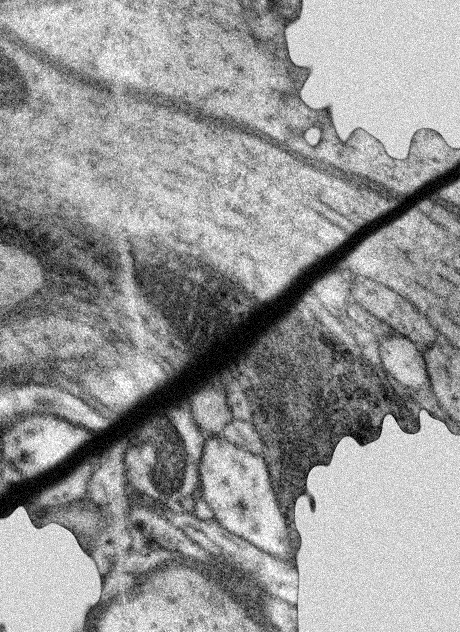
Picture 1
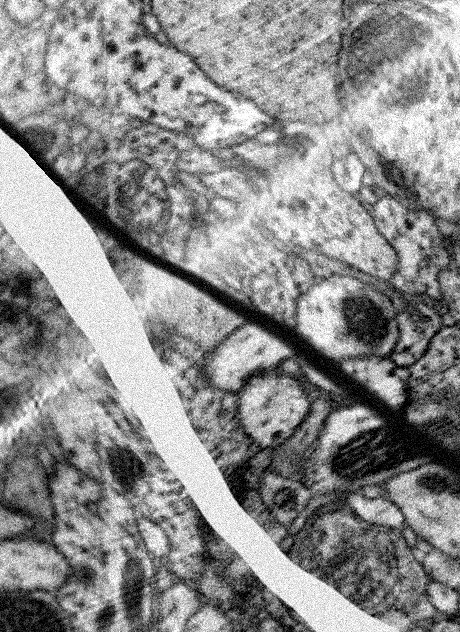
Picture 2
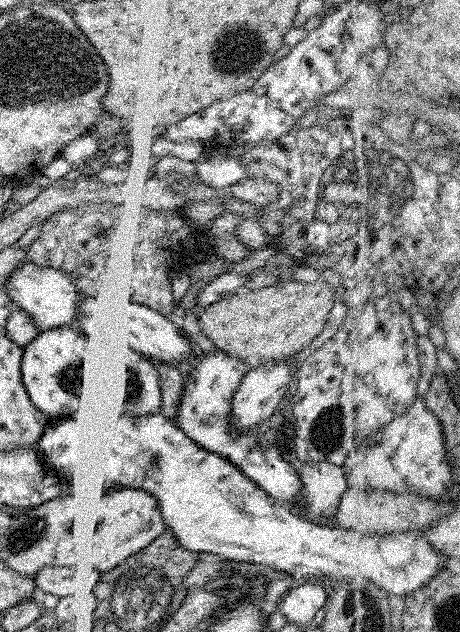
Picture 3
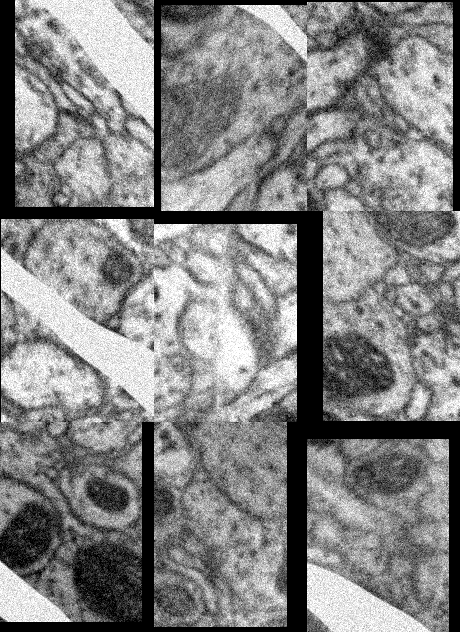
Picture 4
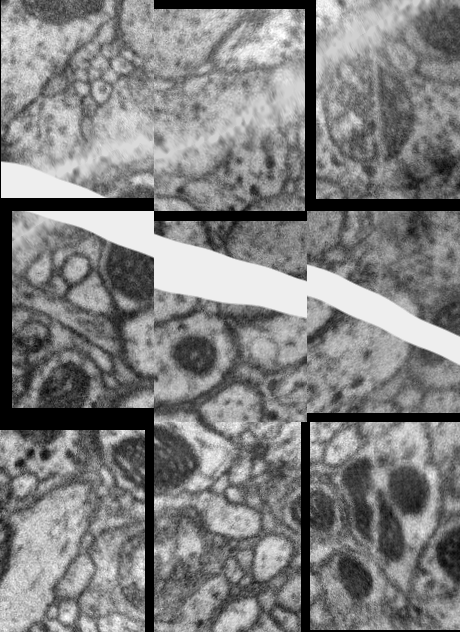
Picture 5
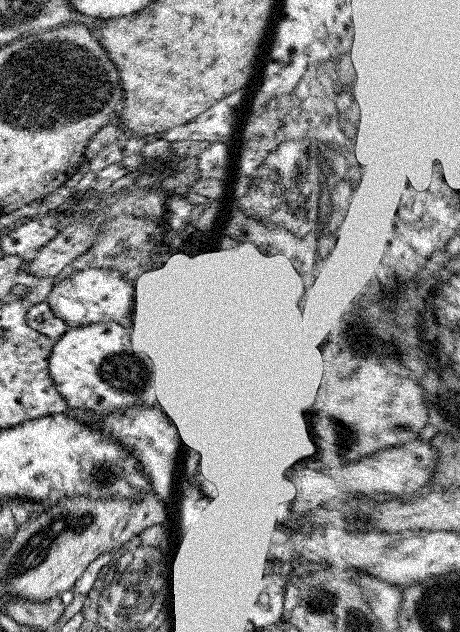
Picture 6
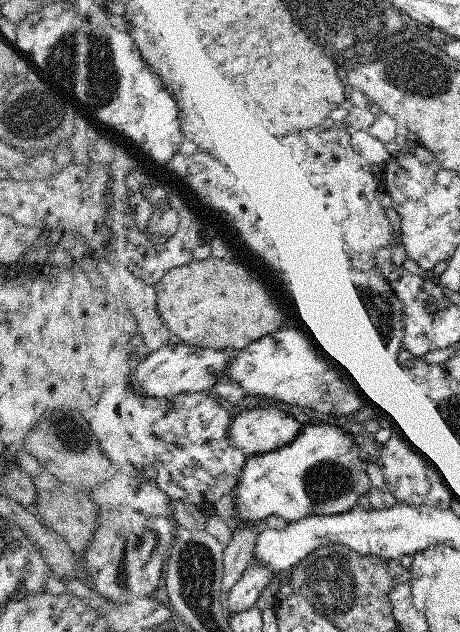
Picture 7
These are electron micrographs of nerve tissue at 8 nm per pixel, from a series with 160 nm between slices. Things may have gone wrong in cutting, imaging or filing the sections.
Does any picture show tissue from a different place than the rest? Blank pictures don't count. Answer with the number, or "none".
1

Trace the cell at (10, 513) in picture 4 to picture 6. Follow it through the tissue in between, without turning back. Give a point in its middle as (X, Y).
(90, 296)

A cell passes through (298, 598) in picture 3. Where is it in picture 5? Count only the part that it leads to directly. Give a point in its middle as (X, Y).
(274, 551)

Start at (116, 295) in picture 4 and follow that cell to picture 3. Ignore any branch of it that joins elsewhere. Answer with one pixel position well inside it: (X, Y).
(280, 322)

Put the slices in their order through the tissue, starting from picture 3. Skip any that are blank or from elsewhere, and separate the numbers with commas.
3, 6, 2, 5, 7, 4

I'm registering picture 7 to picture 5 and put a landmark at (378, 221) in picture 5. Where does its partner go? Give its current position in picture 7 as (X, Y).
(119, 304)

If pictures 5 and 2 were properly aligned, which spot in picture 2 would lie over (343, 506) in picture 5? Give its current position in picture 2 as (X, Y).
(150, 601)

